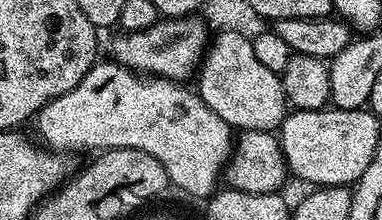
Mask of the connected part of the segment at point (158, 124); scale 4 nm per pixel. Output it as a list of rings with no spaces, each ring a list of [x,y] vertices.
[[[114,59],[100,60],[87,72],[85,79],[73,87],[73,91],[65,91],[65,95],[53,99],[39,110],[38,140],[48,150],[63,155],[67,155],[70,149],[140,149],[153,155],[153,159],[165,167],[167,180],[172,186],[184,189],[191,197],[210,198],[216,192],[220,184],[218,181],[224,176],[227,161],[231,157],[233,130],[225,123],[225,119],[221,119],[221,115],[217,115],[199,98],[198,92],[191,90],[190,93],[187,87],[166,77],[136,73]]]

